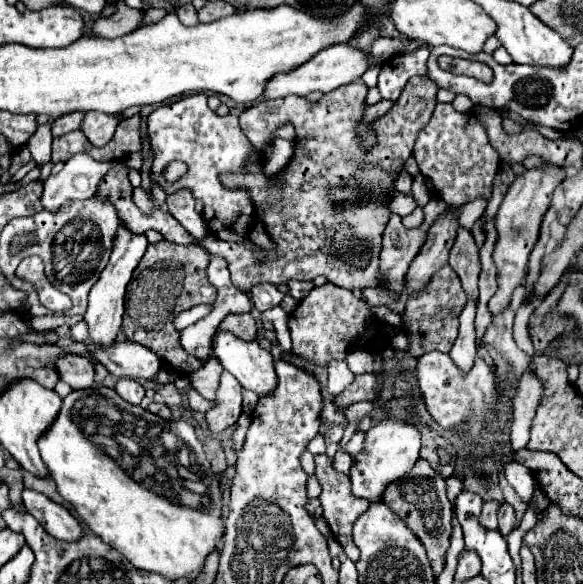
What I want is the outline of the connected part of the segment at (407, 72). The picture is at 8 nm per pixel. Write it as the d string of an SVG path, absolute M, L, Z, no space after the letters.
M421 46L415 52L397 54L385 60L379 72L379 82L377 82L381 98L395 102L409 78L427 76L427 58L429 58L429 48Z

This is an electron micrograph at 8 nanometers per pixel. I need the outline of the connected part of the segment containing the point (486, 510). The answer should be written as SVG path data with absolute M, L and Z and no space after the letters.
M493 500L483 504L481 516L479 516L479 524L483 524L483 528L487 528L487 530L497 528L497 508L499 508L499 502L493 502Z

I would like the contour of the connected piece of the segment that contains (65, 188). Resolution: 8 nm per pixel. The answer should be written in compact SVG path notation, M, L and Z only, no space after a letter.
M75 154L65 162L65 168L57 174L51 174L45 180L43 192L43 208L49 212L59 210L67 200L87 200L95 194L99 180L105 176L109 168L122 166L126 160L98 162L91 156Z

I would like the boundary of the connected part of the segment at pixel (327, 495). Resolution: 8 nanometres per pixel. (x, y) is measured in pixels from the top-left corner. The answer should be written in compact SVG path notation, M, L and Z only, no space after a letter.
M319 454L315 456L315 464L317 464L317 480L323 488L319 500L321 500L321 506L323 506L323 518L329 522L331 530L333 530L333 536L337 538L337 542L343 546L343 552L347 558L351 558L353 562L359 560L359 548L353 544L353 538L351 538L351 530L353 530L353 524L355 520L367 512L367 506L371 506L367 500L361 500L361 498L355 498L351 494L351 484L347 480L347 474L341 474L333 468L333 458L329 458L327 454Z

